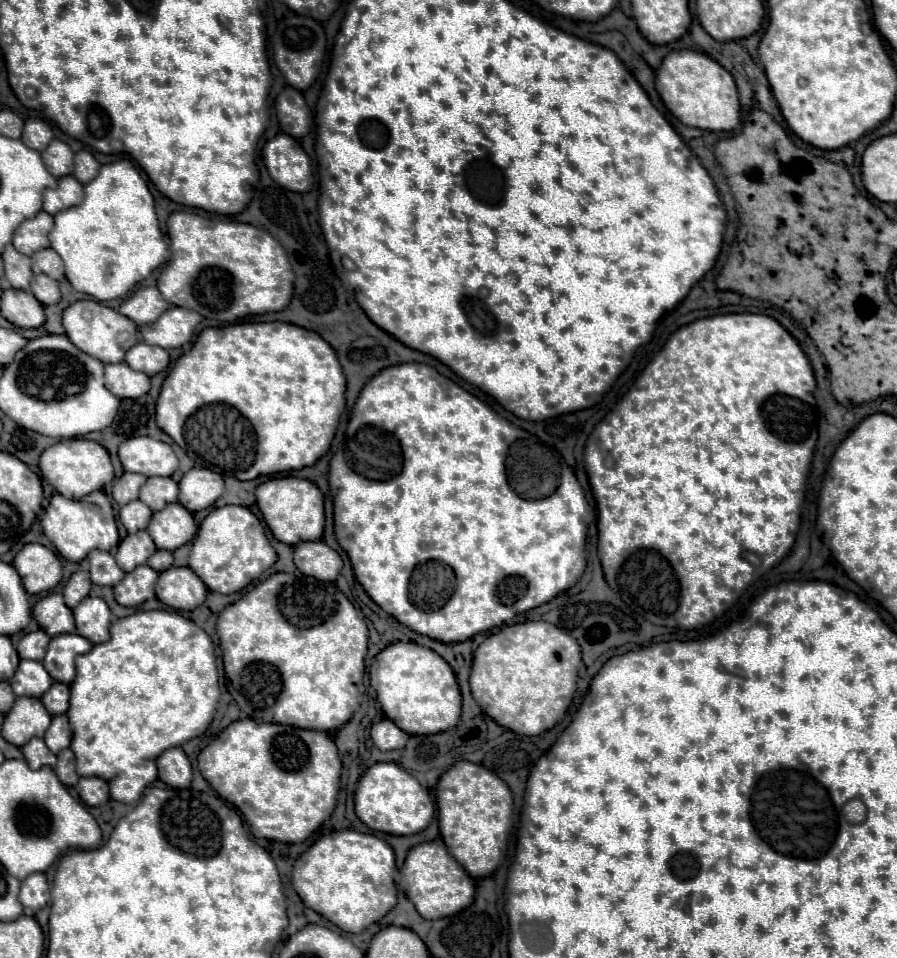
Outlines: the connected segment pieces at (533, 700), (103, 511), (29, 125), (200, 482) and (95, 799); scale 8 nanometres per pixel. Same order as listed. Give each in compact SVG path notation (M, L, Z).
M549 622L505 626L479 644L469 676L471 692L497 724L523 736L551 730L567 712L577 684L581 650L577 640Z
M103 490L91 492L89 496L85 496L81 500L71 500L61 494L53 494L53 498L41 518L41 526L43 526L45 536L57 548L57 552L65 560L71 560L71 562L81 562L95 548L111 552L119 544L115 514L113 514L111 502Z
M33 118L33 120L27 120L25 122L25 128L23 128L23 136L21 140L29 146L29 148L35 148L35 150L45 150L47 144L53 140L53 132L49 128L49 124L45 120L39 120L39 118Z
M191 468L179 482L179 502L189 510L197 512L215 504L223 494L223 476L207 468Z
M97 776L79 778L77 790L79 790L79 798L87 806L99 806L109 800L109 786L103 778L97 778Z

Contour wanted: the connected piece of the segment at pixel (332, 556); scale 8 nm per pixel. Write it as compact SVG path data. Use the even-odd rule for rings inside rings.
M315 540L315 542L301 542L295 546L295 566L305 576L333 582L339 576L343 560L323 540Z

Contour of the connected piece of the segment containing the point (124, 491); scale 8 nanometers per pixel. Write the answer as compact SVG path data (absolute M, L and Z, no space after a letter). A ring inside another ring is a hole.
M125 472L115 484L113 484L113 500L123 506L123 504L129 504L131 500L139 498L139 490L141 486L145 484L145 476L141 474L131 474L131 472Z

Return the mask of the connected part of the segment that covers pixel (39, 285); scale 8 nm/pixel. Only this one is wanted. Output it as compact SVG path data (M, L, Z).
M35 274L33 276L33 284L31 284L31 292L35 294L35 298L41 304L55 304L59 302L59 284L57 280L45 276L45 274Z

